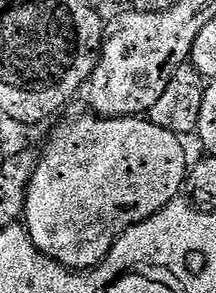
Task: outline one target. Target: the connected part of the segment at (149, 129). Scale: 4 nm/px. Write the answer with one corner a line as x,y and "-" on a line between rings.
88,115
64,121
52,133
44,154
39,154
36,170
28,185
22,224
28,230
34,247
51,261
67,269
91,271
102,264
116,240
131,225
150,219
162,207
181,196
186,185
190,160
177,134
156,126
143,116
102,117

